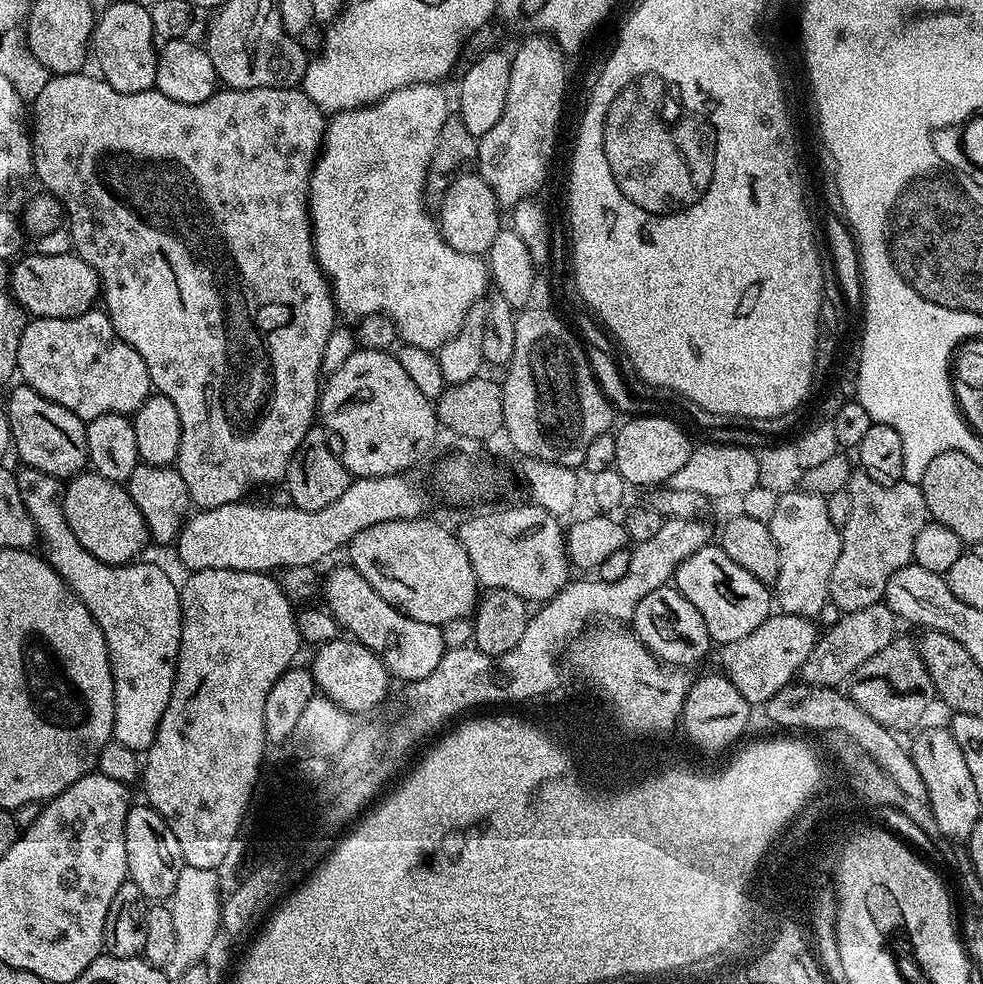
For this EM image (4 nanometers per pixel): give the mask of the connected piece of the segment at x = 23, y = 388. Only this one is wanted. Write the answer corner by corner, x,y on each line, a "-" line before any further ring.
17,383
17,388
8,396
6,407
12,431
12,448
20,455
20,464
37,468
47,476
55,476
64,482
89,467
88,447
86,446
86,424
66,406
42,398
38,390
29,384

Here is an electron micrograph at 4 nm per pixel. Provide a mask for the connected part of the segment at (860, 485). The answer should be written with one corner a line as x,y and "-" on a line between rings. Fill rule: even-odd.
863,470
853,471
846,489
850,494
850,518
846,526
840,529
840,553
838,562
834,562
834,570
830,574
830,590
828,599
840,607
841,613
862,610
866,606
874,606
884,599
887,583
898,570
913,563
914,538
918,538
918,530
929,523
926,510
926,498
922,498
919,484
901,482
882,486
874,482

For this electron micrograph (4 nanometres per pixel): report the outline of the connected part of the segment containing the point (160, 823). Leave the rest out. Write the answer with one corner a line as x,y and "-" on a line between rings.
147,803
129,807
126,814
126,862
128,879
134,881
138,890
149,901
164,902
169,899
178,883
179,871
185,865
178,838
170,831
170,826

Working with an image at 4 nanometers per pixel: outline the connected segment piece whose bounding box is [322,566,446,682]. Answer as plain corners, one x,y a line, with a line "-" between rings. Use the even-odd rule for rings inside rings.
351,566
336,568
328,577
325,575
322,580
323,598
327,611
331,612
332,617
339,622
341,629
346,630
351,639
377,653
395,679
397,676
398,679
404,680
403,682
424,680
432,673
434,666
438,666
438,662
442,662
446,649
441,625
418,622
418,618
410,618
406,613
390,606
390,602
386,602
386,598
382,598
378,594
378,590
374,590
374,586
370,586
370,582
366,582
366,578
362,578
362,574
358,574
356,568

